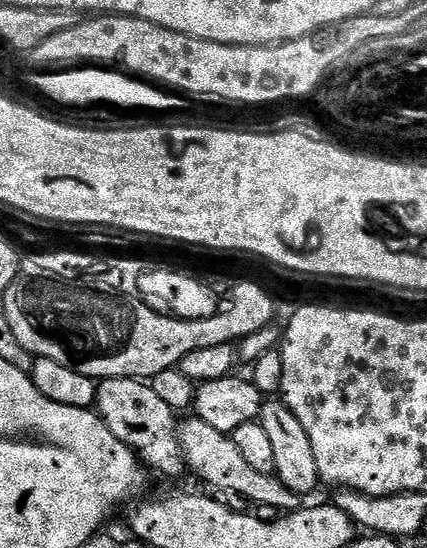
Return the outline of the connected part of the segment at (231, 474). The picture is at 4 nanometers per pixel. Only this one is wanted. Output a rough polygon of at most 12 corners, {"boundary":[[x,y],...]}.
{"boundary":[[195,417],[178,427],[184,465],[213,492],[300,510],[301,496],[255,472],[230,435]]}

